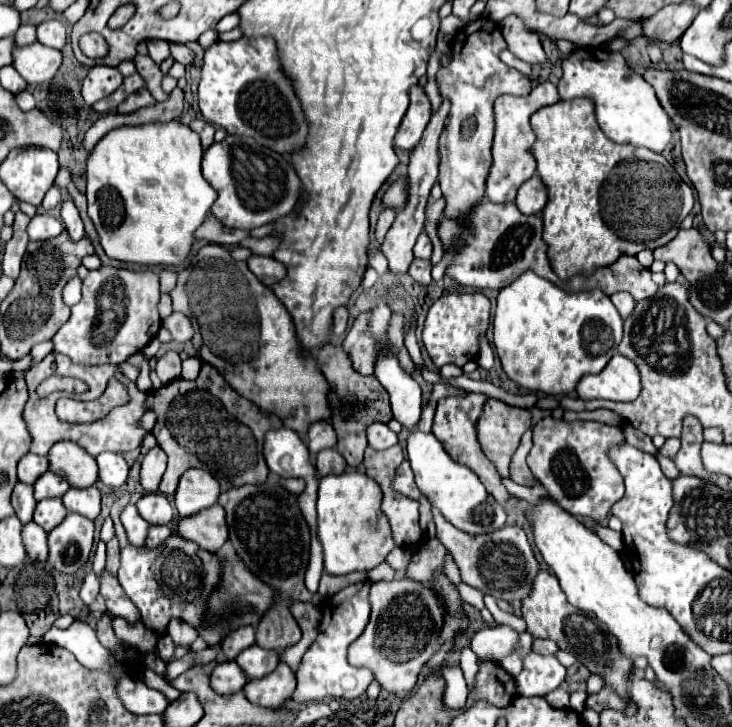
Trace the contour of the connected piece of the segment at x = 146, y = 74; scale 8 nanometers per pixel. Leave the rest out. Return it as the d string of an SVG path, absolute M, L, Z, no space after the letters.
M136 56L134 62L136 62L138 74L146 80L146 88L150 90L150 94L152 94L158 102L168 100L168 94L162 90L162 78L164 78L164 74L162 74L160 66L158 66L156 62L152 62L150 56Z

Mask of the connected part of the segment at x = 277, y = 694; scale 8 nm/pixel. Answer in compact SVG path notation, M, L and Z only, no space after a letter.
M280 662L274 672L266 674L264 678L250 680L242 692L256 706L282 708L284 702L294 694L294 688L296 688L294 672L284 662Z

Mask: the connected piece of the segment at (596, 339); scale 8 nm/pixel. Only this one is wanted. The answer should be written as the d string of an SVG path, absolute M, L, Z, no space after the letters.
M526 272L498 294L494 314L494 346L508 378L528 390L540 390L552 396L572 392L584 374L598 374L604 370L620 340L622 318L610 298L598 288L570 294L544 278L538 278L538 274Z

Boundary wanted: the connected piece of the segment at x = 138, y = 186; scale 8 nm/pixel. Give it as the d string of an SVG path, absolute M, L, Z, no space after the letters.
M182 122L168 124L148 124L148 126L124 126L112 130L94 146L90 158L86 160L86 198L88 216L100 236L100 244L108 258L140 264L140 266L180 266L194 244L194 232L206 220L214 200L216 190L204 180L200 172L202 146L198 134L194 134Z

